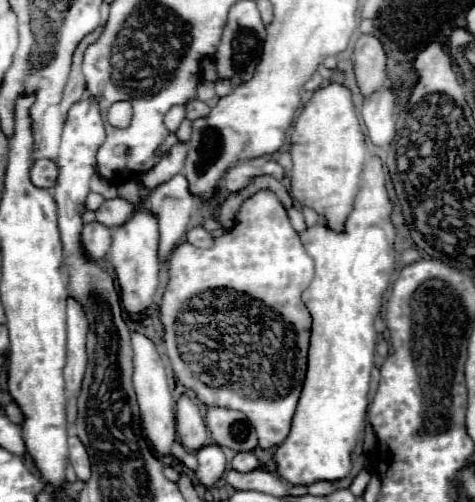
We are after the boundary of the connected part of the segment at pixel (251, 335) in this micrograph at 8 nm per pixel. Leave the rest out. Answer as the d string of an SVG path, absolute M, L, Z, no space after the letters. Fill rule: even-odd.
M269 188L259 190L257 194L253 194L251 198L247 198L241 204L231 232L215 238L211 248L197 248L189 242L183 242L171 252L171 258L169 258L169 282L165 286L163 300L161 300L161 322L165 328L165 346L167 346L167 356L171 360L173 372L183 386L195 390L197 398L205 406L229 406L233 410L241 410L243 414L247 414L247 418L253 422L253 426L257 430L261 448L279 446L287 440L289 430L291 430L291 420L293 420L293 414L295 414L295 408L297 408L297 402L299 402L299 396L303 390L303 382L305 382L305 374L307 374L307 352L309 352L309 340L311 340L311 314L305 308L301 294L309 286L311 280L313 280L313 258L309 258L309 254L305 252L299 234L295 232L295 228L289 222L285 206L279 202L275 192Z

